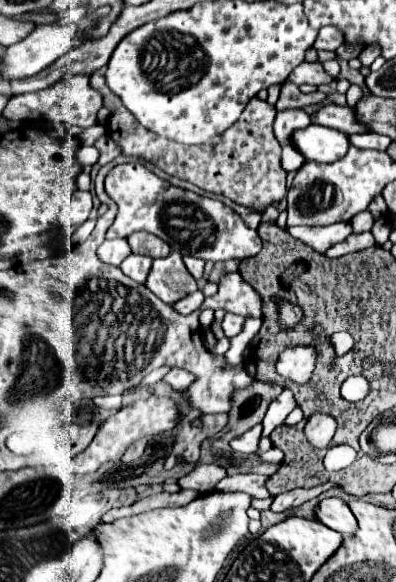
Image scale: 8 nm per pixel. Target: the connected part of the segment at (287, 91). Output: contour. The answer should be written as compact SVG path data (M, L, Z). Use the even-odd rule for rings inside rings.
M286 83L282 85L282 93L280 99L276 103L278 111L286 111L286 109L306 109L310 105L322 105L326 101L326 94L322 91L304 95L300 93L300 89L294 83Z

